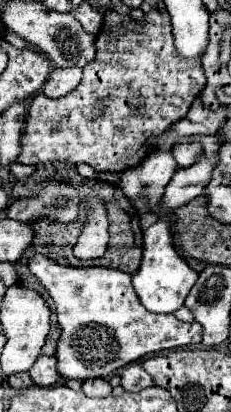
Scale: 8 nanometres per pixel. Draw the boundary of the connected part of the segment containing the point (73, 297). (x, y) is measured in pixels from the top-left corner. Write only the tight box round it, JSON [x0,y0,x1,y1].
[29,255,203,379]

